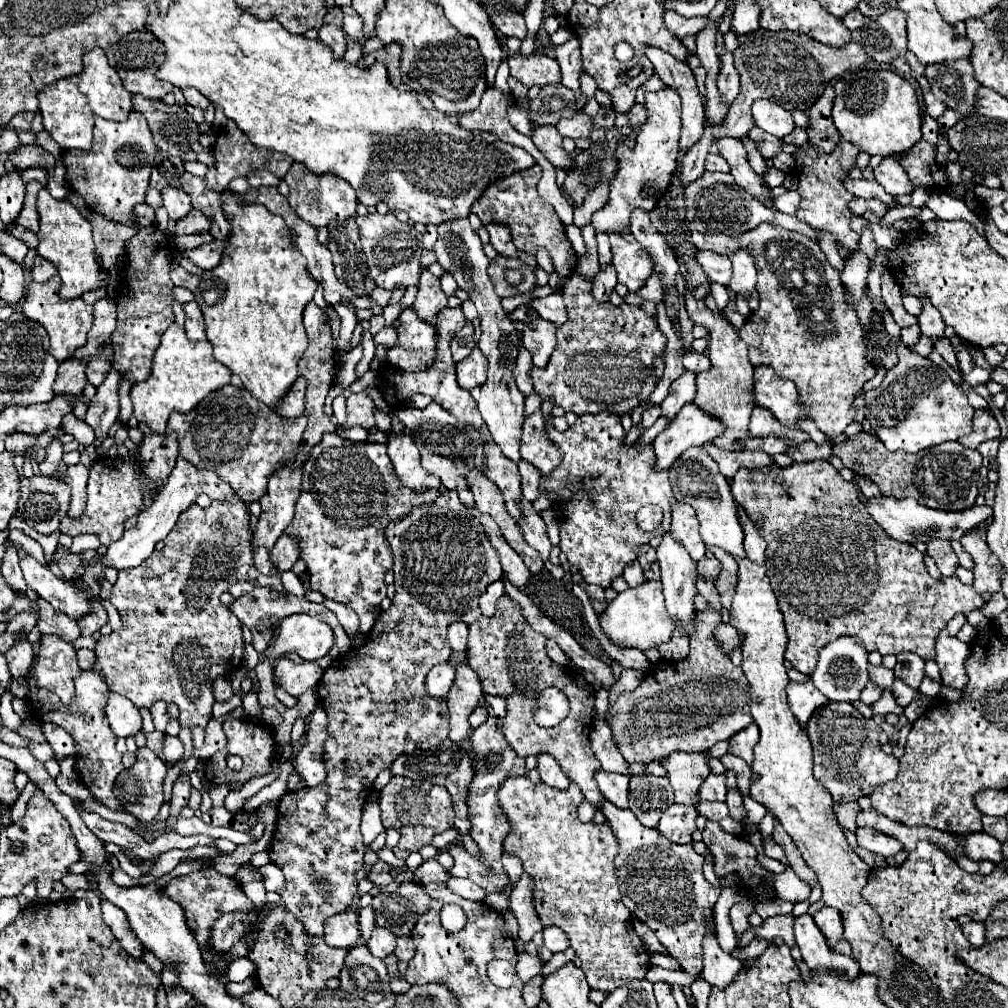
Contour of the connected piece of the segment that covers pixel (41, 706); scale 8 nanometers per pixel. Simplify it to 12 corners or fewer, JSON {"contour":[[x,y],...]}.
{"contour":[[95,671],[75,677],[71,705],[37,689],[31,719],[63,727],[77,745],[79,781],[113,811],[123,771]]}

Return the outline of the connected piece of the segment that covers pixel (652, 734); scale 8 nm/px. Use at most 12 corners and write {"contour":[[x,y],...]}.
{"contour":[[697,612],[683,661],[609,707],[625,761],[701,753],[753,721],[745,673]]}

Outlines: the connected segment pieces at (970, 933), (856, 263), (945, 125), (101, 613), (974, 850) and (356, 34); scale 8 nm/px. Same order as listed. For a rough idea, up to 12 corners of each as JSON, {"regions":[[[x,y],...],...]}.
{"regions":[[[969,921],[963,927],[965,937],[973,947],[985,943],[985,925]],[[855,251],[845,263],[843,283],[859,303],[869,273],[867,255]],[[951,109],[937,119],[941,131],[949,131],[959,121],[959,115]],[[101,601],[93,603],[93,613],[77,621],[83,637],[93,635],[107,623]],[[983,831],[965,835],[973,861],[1003,861],[1001,843]],[[345,9],[343,27],[355,41],[365,39],[359,29],[359,17],[353,9]]]}

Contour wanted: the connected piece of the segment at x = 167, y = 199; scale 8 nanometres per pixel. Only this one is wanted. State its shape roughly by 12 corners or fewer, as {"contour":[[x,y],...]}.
{"contour":[[179,187],[161,191],[173,221],[191,211],[191,197]]}

